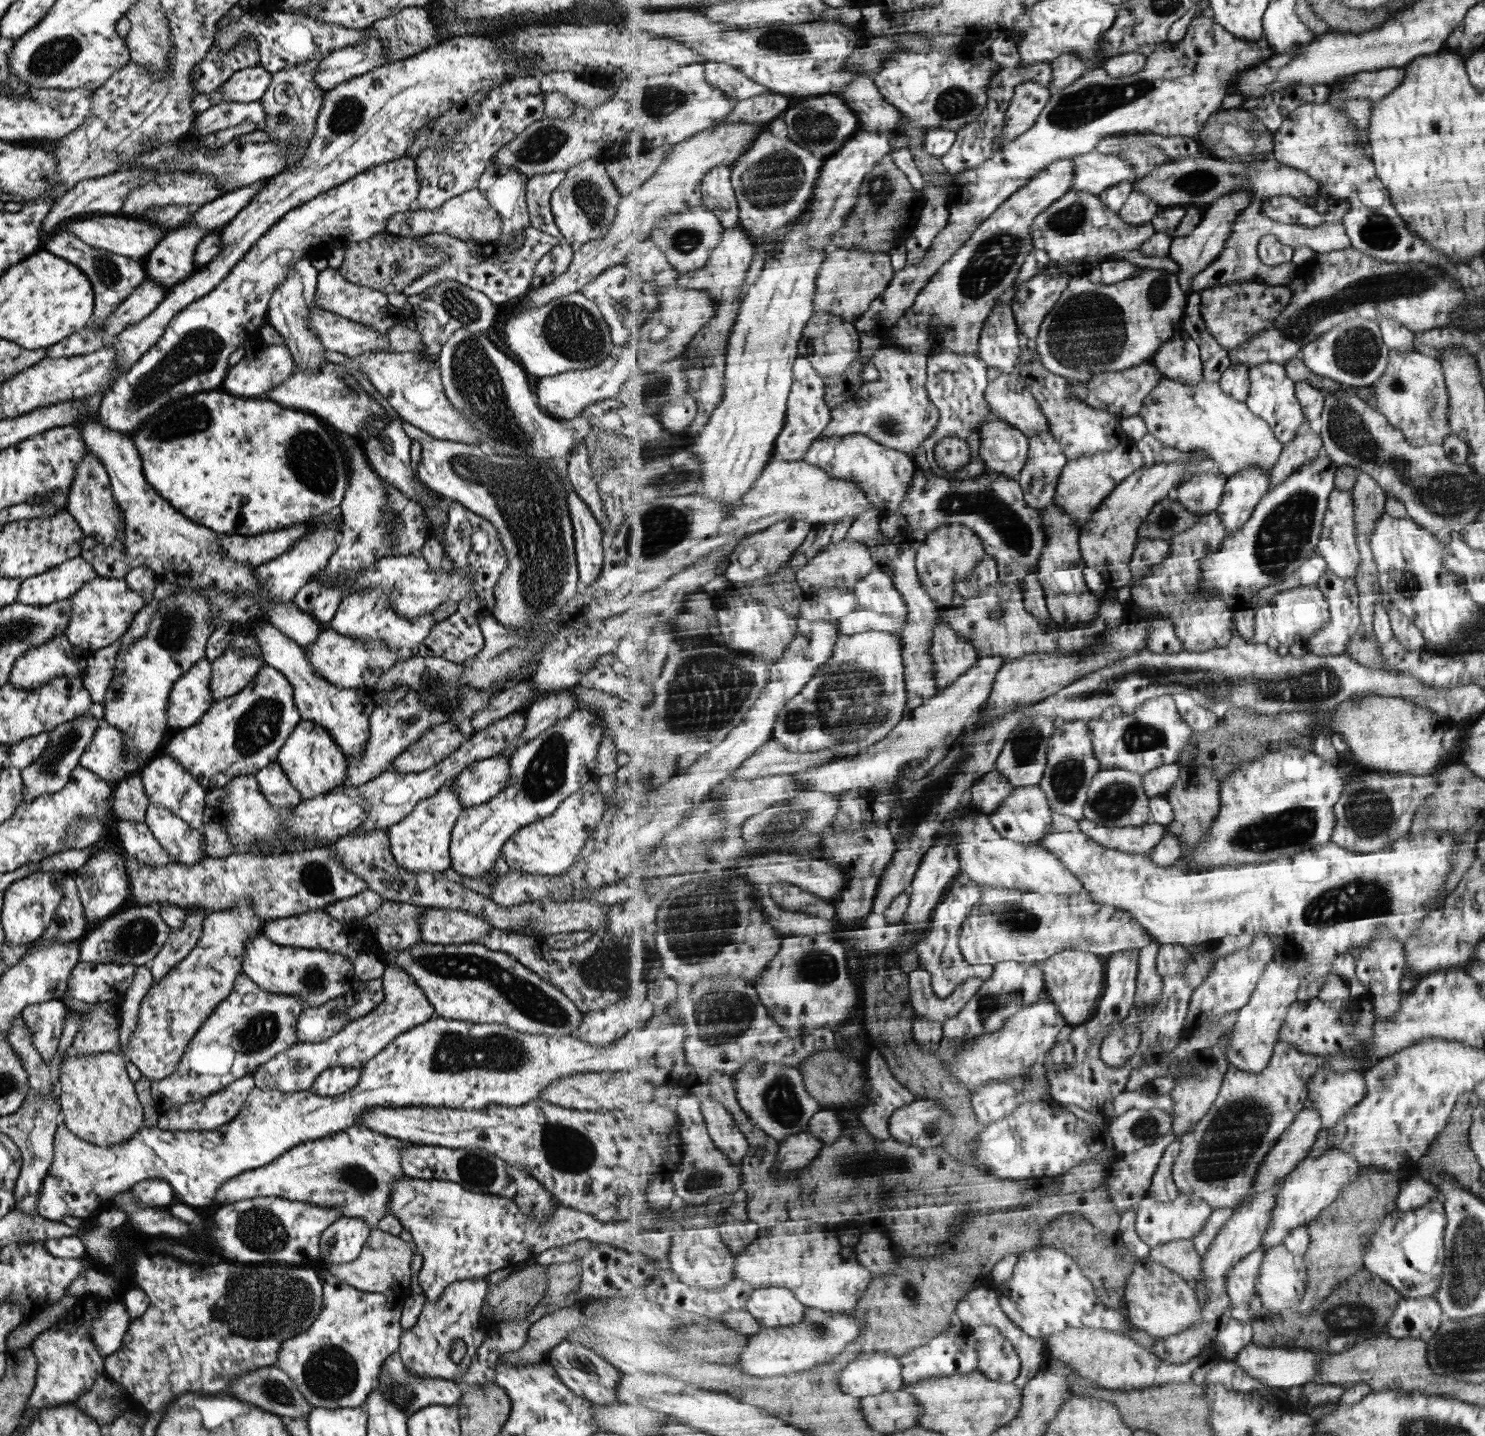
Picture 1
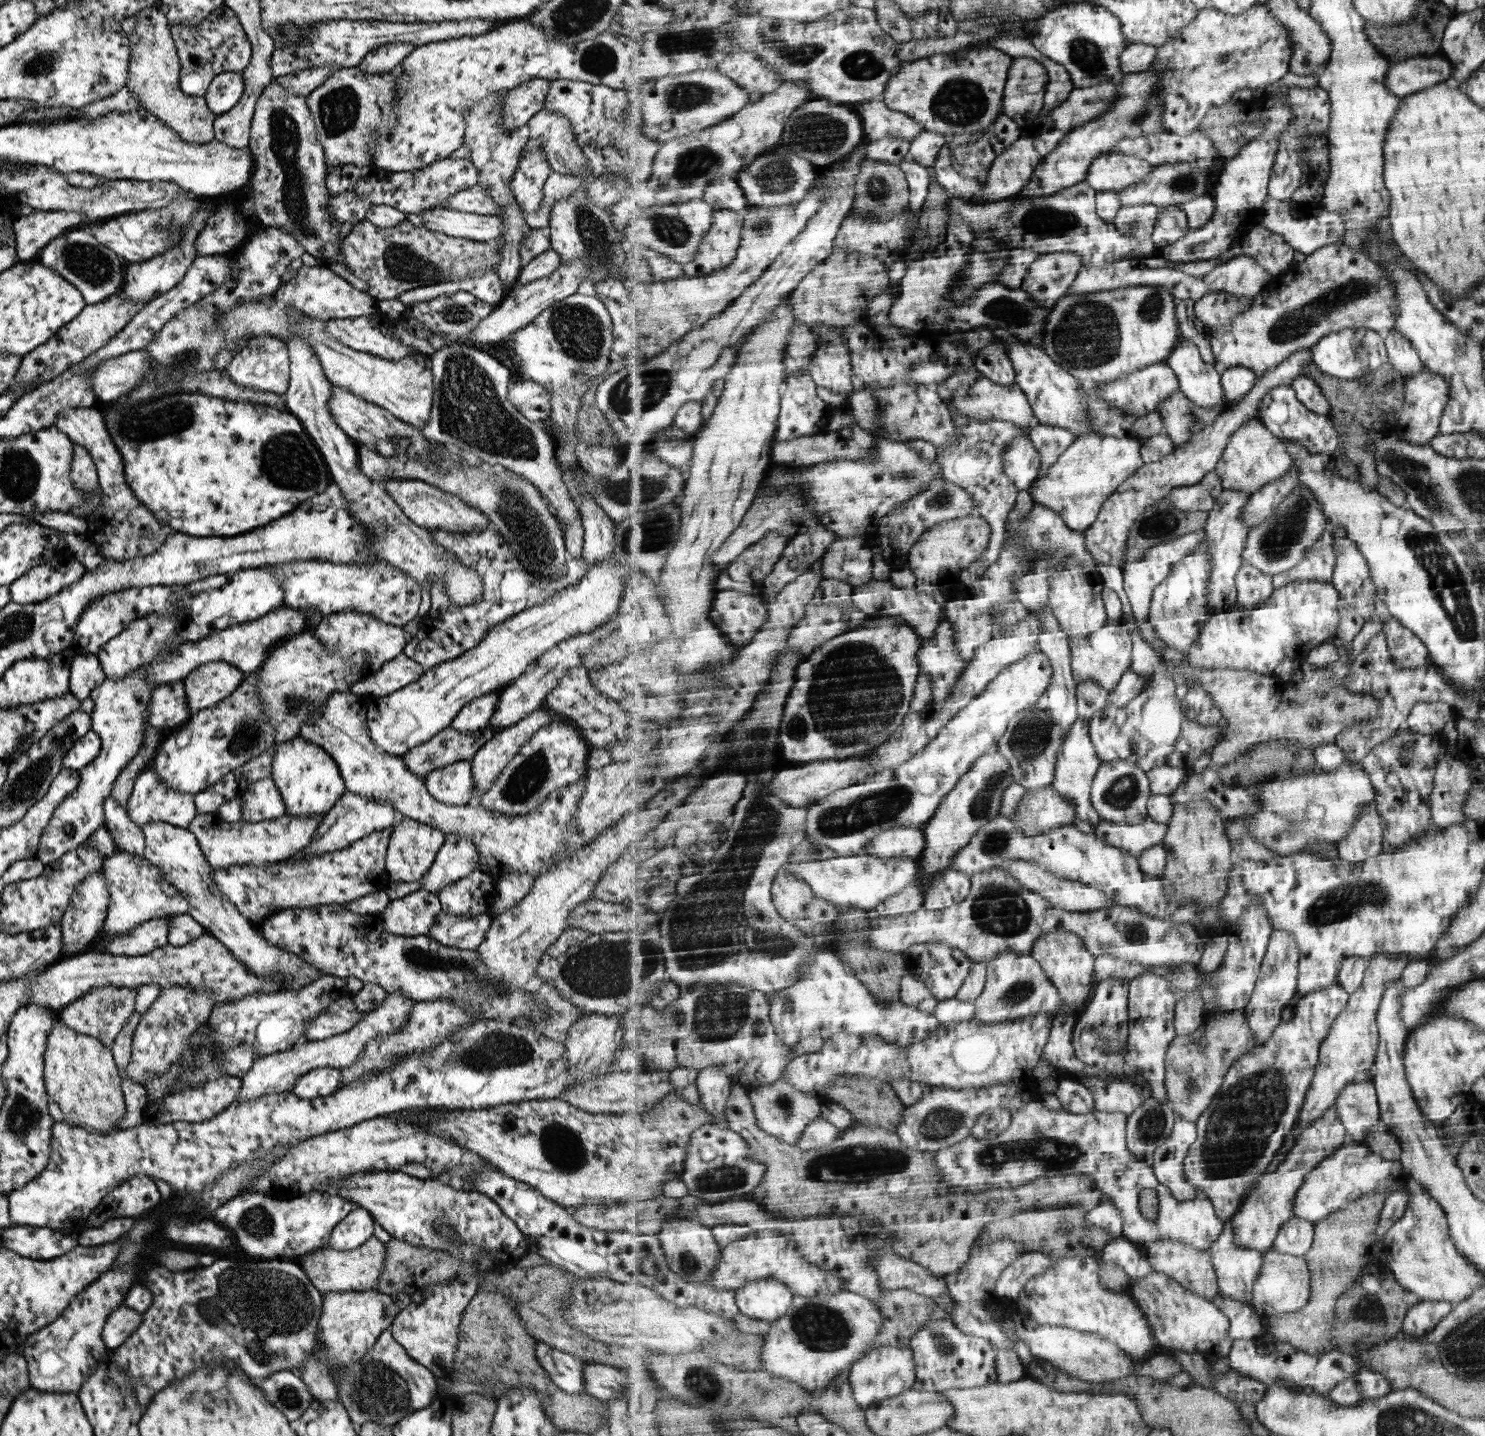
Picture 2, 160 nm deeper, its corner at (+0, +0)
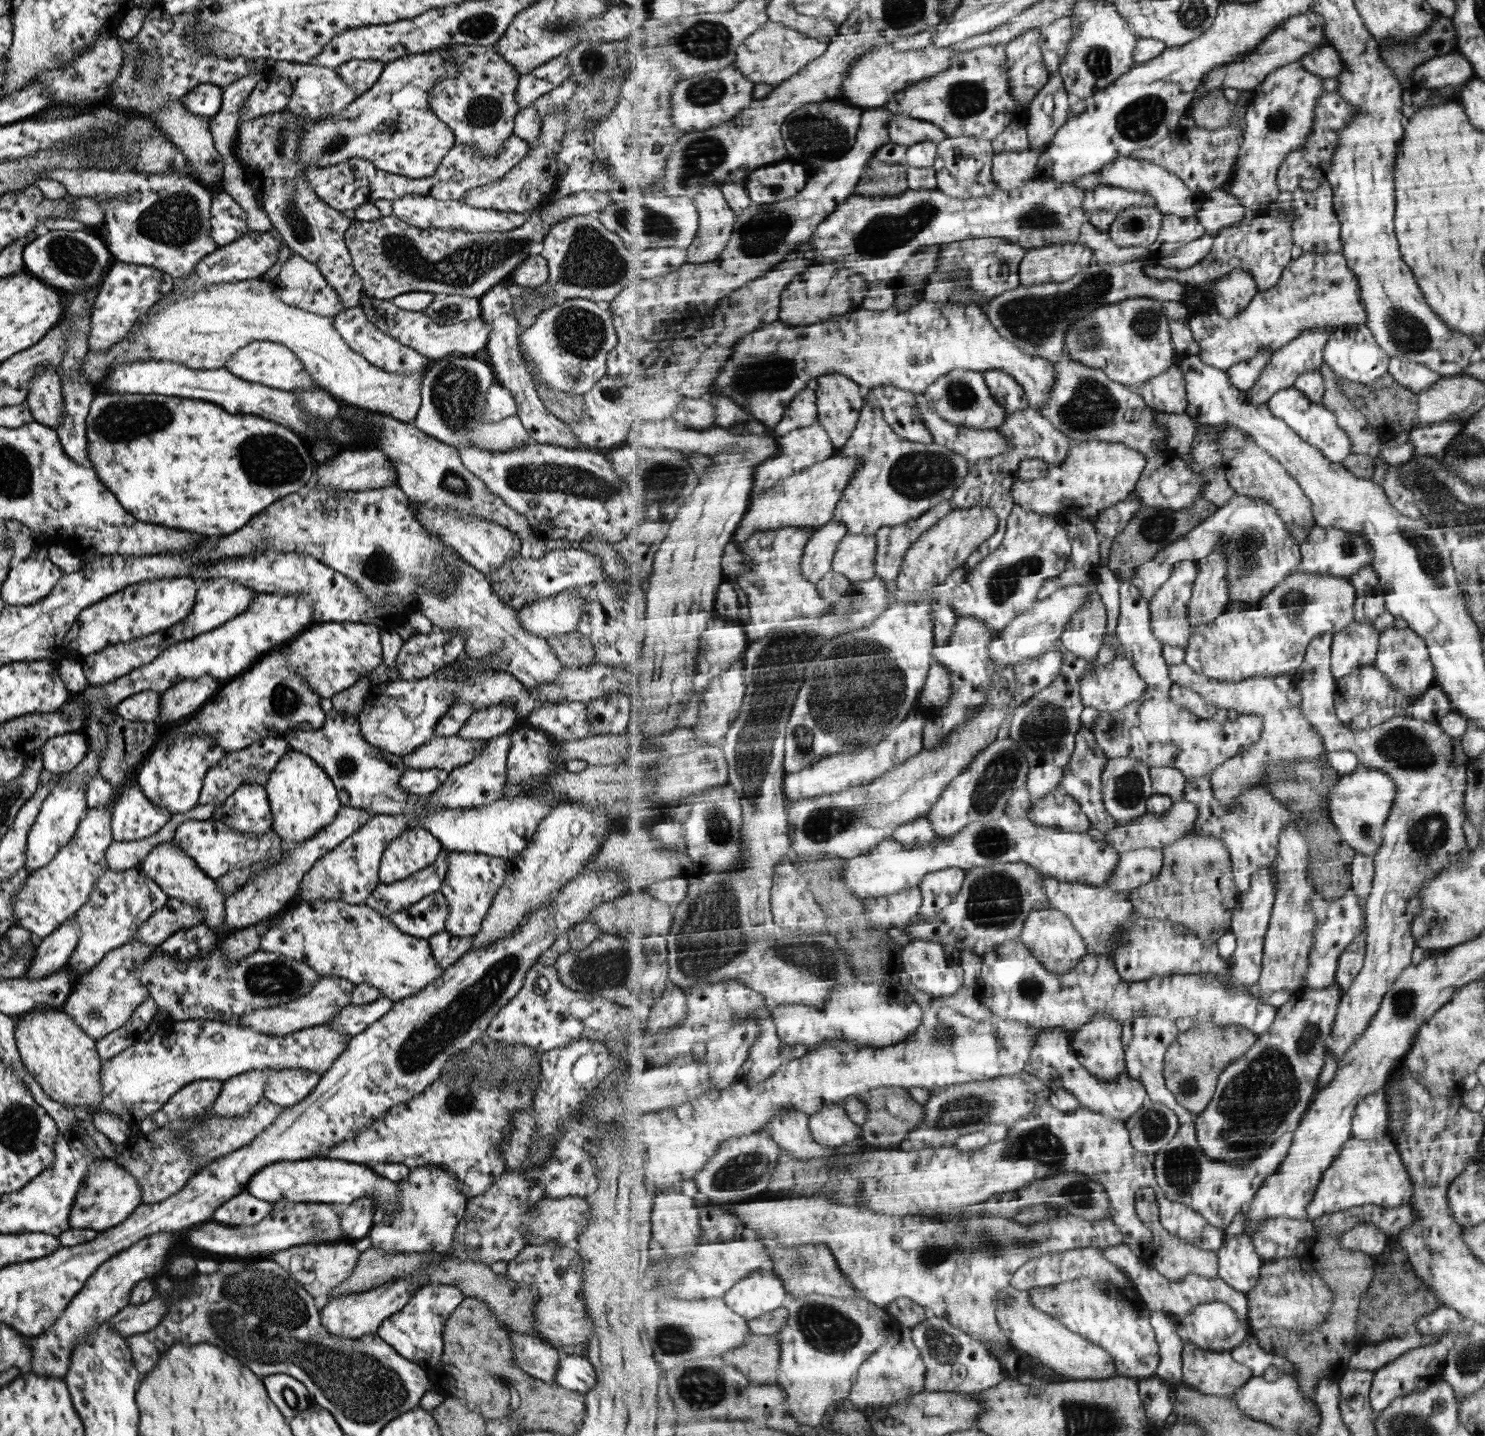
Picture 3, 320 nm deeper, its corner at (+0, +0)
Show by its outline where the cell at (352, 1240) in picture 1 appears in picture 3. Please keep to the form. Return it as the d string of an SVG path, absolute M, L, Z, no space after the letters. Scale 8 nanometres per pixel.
M369 1197L350 1202L340 1215L340 1229L346 1242L365 1238L375 1220L374 1202Z

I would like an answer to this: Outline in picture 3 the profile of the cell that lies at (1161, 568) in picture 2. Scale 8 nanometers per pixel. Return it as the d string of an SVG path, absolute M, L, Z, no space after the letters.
M1235 494L1226 506L1218 508L1214 516L1160 550L1147 564L1138 566L1132 581L1149 601L1169 580L1173 566L1177 562L1193 560L1199 563L1206 556L1211 556L1220 544L1226 546L1224 554L1228 562L1230 599L1256 606L1259 606L1262 600L1273 589L1278 588L1287 577L1296 572L1303 562L1300 544L1286 528L1286 523L1279 517L1279 511L1266 500Z

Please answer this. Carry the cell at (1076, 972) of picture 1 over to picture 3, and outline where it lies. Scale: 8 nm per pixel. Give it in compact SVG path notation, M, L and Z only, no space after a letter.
M1037 907L1035 912L1027 918L1026 928L1020 938L1029 950L1055 974L1069 973L1087 956L1086 941L1079 933L1072 921L1055 907Z

